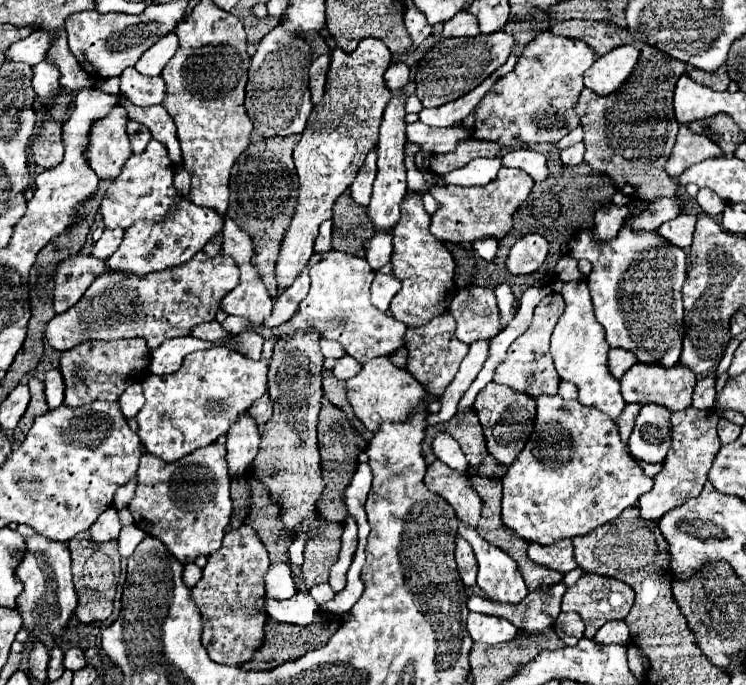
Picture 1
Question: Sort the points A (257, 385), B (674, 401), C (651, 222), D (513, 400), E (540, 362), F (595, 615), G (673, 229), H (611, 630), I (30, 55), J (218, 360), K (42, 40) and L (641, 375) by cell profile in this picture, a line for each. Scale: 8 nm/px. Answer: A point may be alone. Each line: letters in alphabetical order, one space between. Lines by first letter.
A J
B L
C
D
E
F
G
H
I K

